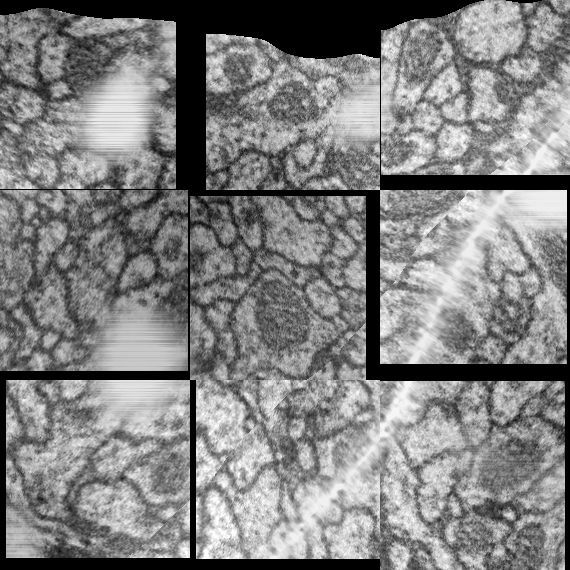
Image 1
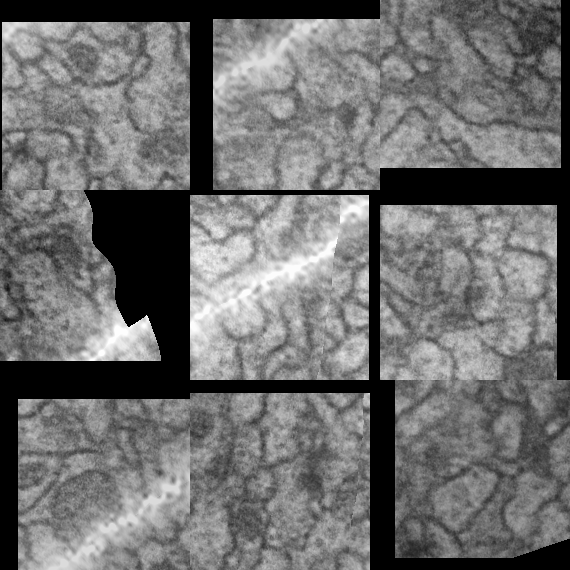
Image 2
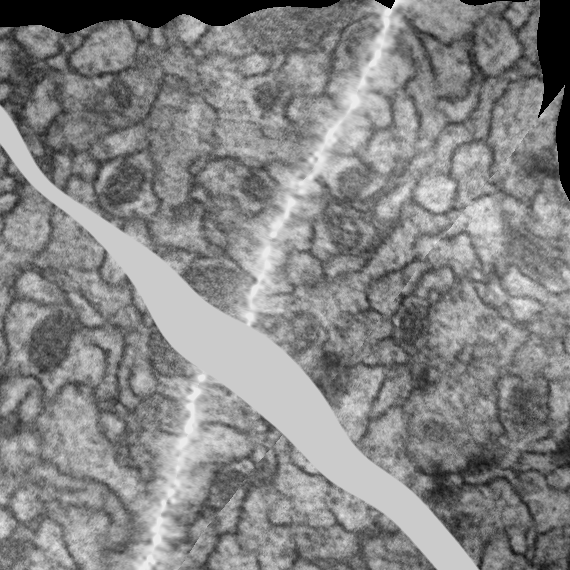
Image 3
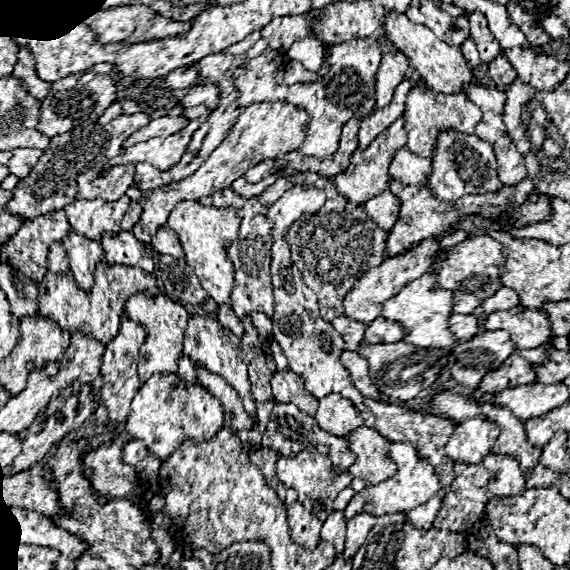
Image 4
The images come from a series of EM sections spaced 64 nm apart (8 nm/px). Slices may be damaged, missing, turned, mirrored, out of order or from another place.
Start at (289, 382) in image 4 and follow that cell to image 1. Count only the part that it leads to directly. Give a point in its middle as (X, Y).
(439, 354)

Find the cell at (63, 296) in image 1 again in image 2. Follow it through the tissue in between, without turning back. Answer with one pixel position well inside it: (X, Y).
(357, 65)

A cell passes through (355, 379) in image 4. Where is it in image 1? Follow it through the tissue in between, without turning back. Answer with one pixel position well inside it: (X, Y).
(425, 277)

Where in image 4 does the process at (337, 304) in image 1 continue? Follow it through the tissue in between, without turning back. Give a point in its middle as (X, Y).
(361, 304)

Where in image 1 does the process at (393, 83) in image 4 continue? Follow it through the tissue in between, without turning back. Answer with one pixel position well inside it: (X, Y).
(136, 271)

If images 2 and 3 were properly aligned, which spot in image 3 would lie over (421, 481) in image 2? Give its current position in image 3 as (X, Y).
(139, 80)

